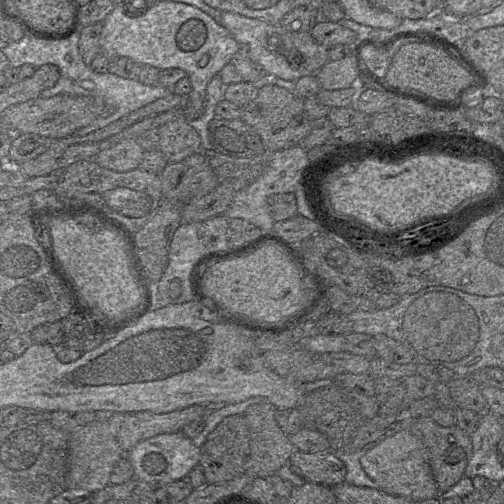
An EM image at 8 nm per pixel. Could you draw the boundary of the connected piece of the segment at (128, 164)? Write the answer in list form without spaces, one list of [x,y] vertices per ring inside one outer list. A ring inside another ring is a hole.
[[[127,138],[98,152],[94,161],[101,167],[117,172],[131,171],[140,166],[144,150],[134,138]]]

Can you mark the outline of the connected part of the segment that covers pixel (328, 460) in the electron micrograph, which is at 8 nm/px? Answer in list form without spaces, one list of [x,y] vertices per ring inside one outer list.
[[[295,450],[287,466],[307,482],[332,487],[345,481],[346,466],[332,450],[315,453]]]

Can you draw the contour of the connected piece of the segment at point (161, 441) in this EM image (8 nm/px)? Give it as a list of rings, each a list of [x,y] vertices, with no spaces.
[[[182,432],[159,434],[143,440],[125,455],[133,466],[134,478],[138,482],[168,484],[183,480],[200,462],[200,448]]]

